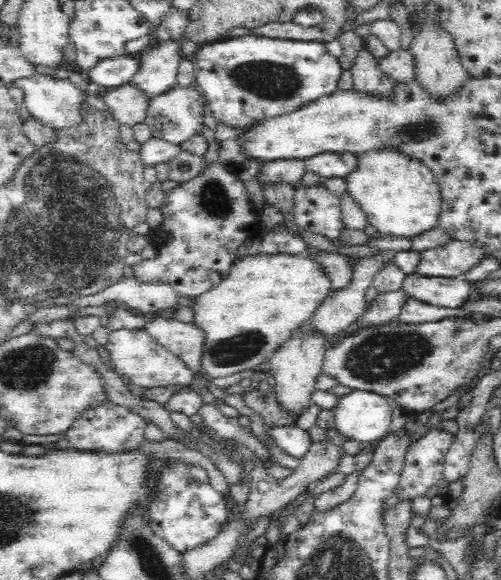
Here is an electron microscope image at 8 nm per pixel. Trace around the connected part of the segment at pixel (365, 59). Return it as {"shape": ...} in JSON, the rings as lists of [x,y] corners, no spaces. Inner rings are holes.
{"shape":[[[363,47],[350,69],[352,73],[353,89],[368,93],[391,93],[393,79],[383,73],[379,59],[375,58],[367,47]]]}

